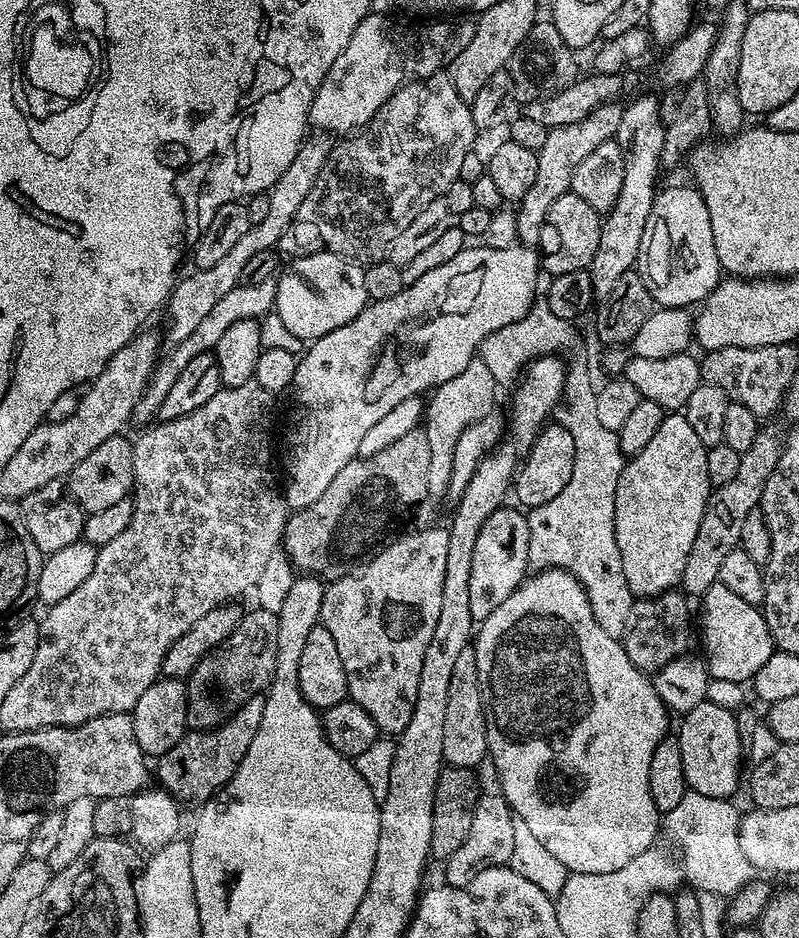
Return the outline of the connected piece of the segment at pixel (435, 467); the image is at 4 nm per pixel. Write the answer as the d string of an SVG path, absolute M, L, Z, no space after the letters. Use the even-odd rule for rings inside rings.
M472 358L466 369L449 382L441 384L429 397L425 407L424 431L430 447L429 477L427 490L429 497L446 496L449 480L453 472L454 448L458 438L476 421L480 421L495 409L498 385L483 359Z

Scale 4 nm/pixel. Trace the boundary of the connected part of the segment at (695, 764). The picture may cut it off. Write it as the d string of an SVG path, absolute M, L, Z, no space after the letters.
M709 702L694 706L694 710L683 713L678 729L682 746L682 770L686 774L689 789L709 798L727 800L735 797L736 787L741 787L738 731L735 715L730 709Z

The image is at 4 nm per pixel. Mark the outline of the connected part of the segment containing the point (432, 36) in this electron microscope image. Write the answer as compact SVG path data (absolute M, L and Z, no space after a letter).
M369 14L354 30L350 42L346 42L346 50L338 54L338 62L330 66L324 75L324 81L314 94L314 102L308 111L308 123L313 129L329 134L352 134L369 124L376 112L394 95L403 84L417 78L437 75L445 66L451 64L457 52L466 50L466 45L474 39L475 19L460 20L456 24L456 32L448 24L428 24L425 28L411 28L408 24L399 24L399 19L388 14Z

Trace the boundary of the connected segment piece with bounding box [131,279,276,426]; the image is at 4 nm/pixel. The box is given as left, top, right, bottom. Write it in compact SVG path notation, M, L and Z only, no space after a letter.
M275 279L258 282L257 284L240 283L234 290L230 290L230 294L226 294L226 298L222 298L215 303L214 308L210 310L210 314L206 314L206 318L202 318L202 322L198 322L198 326L195 327L192 334L187 335L186 338L182 338L182 342L171 345L167 349L166 355L157 363L156 371L152 373L152 379L144 387L144 393L141 394L134 406L131 423L133 425L140 424L139 426L151 425L157 419L162 402L166 402L166 394L170 394L170 386L174 386L178 374L182 374L182 370L193 358L198 358L198 354L203 352L213 351L218 338L222 338L222 333L229 329L230 326L234 326L234 322L239 320L260 320L273 311L275 303Z

